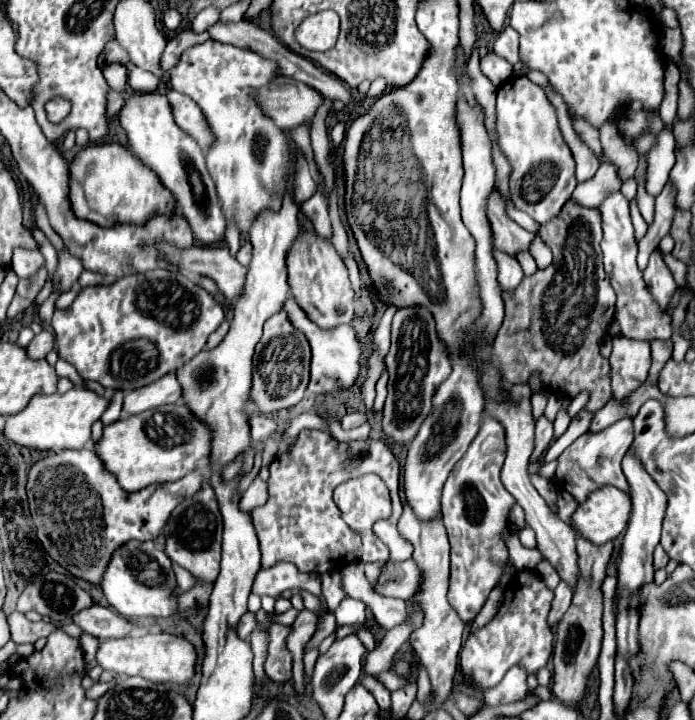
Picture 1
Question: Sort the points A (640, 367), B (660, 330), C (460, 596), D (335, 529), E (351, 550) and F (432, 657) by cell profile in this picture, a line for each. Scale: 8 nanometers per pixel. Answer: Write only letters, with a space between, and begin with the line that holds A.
A
B
C
D E
F

